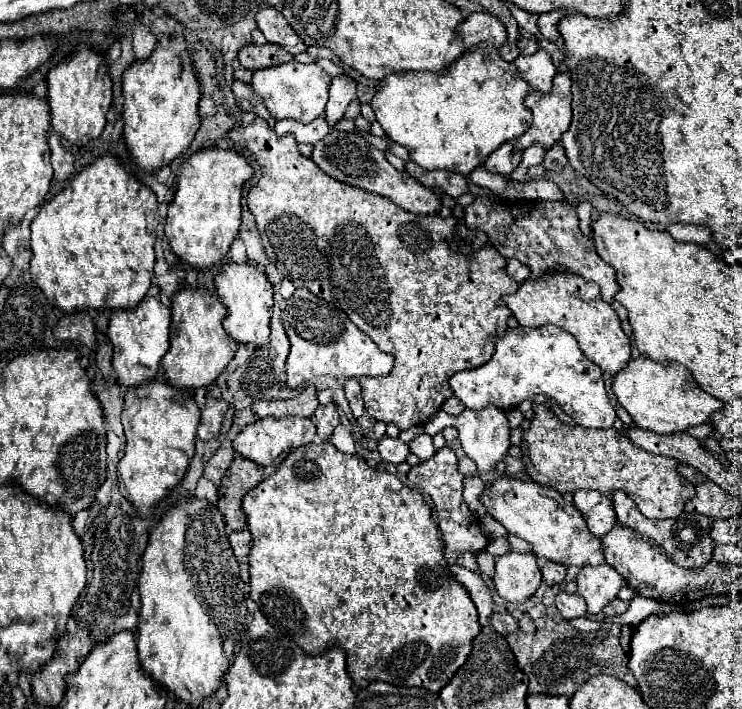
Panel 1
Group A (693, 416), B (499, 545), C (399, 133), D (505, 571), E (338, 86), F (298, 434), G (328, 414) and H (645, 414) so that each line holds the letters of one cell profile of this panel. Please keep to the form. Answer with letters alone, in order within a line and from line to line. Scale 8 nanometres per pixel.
A H
B
C
D
E
F
G

